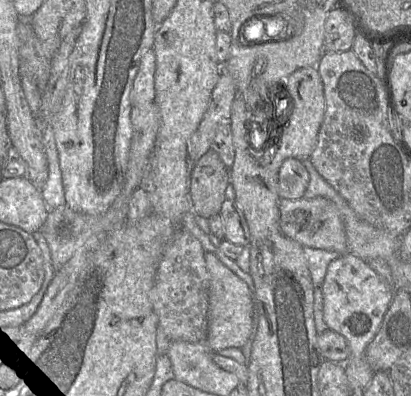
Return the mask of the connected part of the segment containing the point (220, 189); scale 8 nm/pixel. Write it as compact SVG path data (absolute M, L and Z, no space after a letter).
M210 148L191 170L189 196L193 212L206 219L220 214L229 183L229 169L217 152Z

